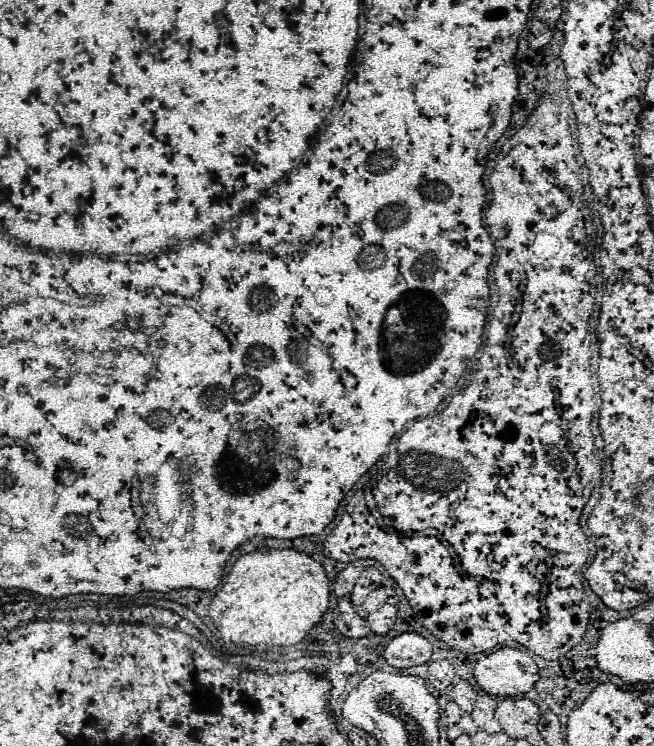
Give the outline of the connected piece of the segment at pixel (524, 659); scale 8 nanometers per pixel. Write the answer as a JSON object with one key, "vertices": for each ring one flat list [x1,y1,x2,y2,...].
{"vertices":[[501,648,475,664,475,680,491,696,515,698,529,692,539,680,539,674,529,652]]}

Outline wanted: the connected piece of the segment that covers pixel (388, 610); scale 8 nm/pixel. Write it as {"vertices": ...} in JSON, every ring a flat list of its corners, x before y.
{"vertices":[[381,604,375,612,371,612,365,618,367,626,371,628,371,632,373,634,379,634,379,636,387,634,393,628,395,620,397,620,397,608,391,606,391,604]]}

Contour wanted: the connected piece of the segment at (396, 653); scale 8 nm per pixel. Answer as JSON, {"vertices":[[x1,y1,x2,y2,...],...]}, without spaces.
{"vertices":[[405,632,395,636,383,652,385,662,397,670,425,664,429,656,431,656,431,644,421,634,415,632]]}

